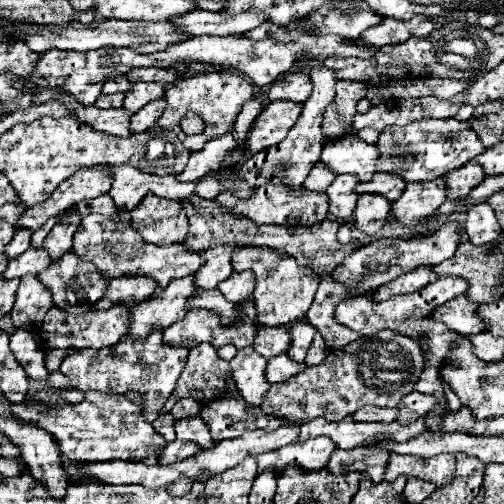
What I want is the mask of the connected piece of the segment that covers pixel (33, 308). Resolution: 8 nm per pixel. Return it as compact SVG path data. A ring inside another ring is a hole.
M21 277L17 301L11 309L11 323L17 329L37 333L45 313L51 307L53 307L51 293L45 287L41 287L41 281L37 277Z

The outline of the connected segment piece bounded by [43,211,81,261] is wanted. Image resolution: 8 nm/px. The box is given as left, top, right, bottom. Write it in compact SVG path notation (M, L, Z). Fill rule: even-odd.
M69 211L65 223L63 223L63 225L57 223L57 225L51 229L51 233L45 237L43 247L45 247L45 251L49 253L51 261L57 261L57 259L61 259L65 253L69 253L71 243L73 243L73 233L75 233L79 221L81 221L79 213L77 213L77 211Z

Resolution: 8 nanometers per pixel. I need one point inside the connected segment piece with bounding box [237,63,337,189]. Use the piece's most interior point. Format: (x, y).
(288, 163)

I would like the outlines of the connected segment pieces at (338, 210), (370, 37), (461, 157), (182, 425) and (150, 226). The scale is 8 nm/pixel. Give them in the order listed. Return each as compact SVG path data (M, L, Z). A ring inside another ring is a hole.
M337 175L335 181L325 191L329 197L329 213L337 219L349 221L357 203L357 195L353 187L357 185L357 177L353 175Z
M385 19L381 25L367 29L355 45L373 45L373 47L383 47L383 45L397 45L407 41L411 37L411 25L407 21L397 21L397 19Z
M421 119L403 127L387 127L379 135L377 149L377 171L399 175L407 183L433 181L437 177L443 177L485 151L477 133L469 129L469 123L457 119Z
M193 417L193 419L183 419L175 423L175 433L177 439L181 441L193 441L199 443L201 449L211 449L215 443L209 435L207 425L201 421L201 417Z
M147 195L139 207L131 211L133 229L153 245L173 245L185 239L189 231L187 215L179 201Z

